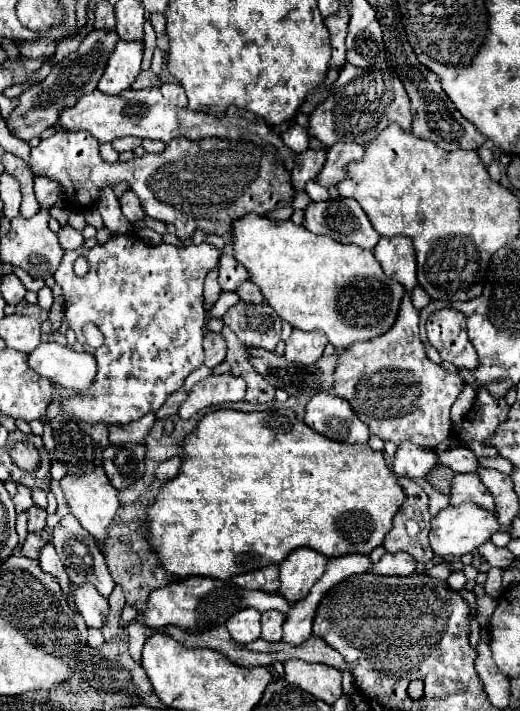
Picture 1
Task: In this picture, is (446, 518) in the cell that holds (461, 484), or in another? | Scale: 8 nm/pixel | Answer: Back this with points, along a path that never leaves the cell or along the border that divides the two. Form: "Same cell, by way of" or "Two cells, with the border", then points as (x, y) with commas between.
Two cells, with the border (451, 504), (457, 506), (462, 505), (466, 502), (473, 502), (475, 505), (482, 507), (484, 510), (496, 514)

